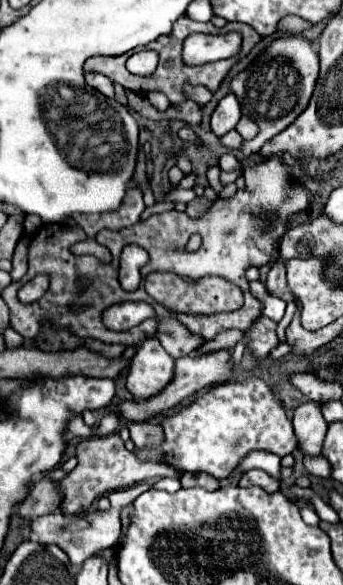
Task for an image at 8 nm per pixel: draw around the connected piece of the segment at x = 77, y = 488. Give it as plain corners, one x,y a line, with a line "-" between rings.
118,433
80,441
76,445
76,459
78,459
78,465
62,481
58,481
58,491
64,495
60,503
60,511
64,511
66,515
74,515
74,513
90,509
98,497
110,491
132,487
148,479
154,481
162,477
174,477
174,479
182,477
178,469
174,469
172,465
164,461
140,461
134,453
130,453
124,447
124,441

